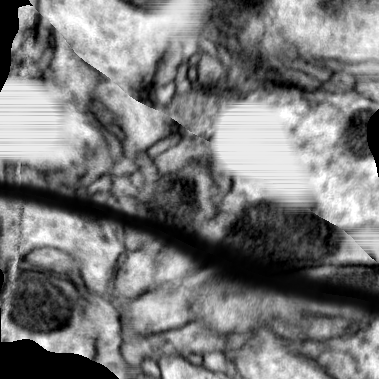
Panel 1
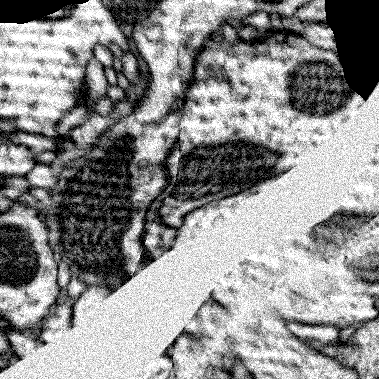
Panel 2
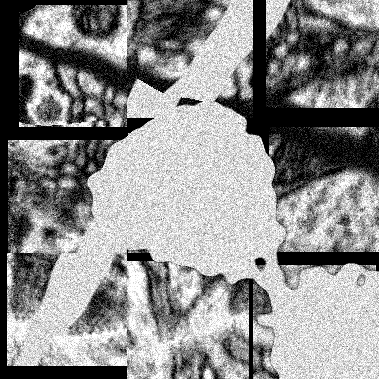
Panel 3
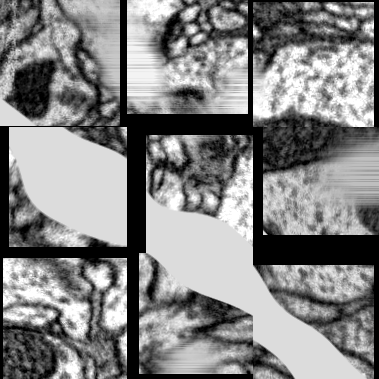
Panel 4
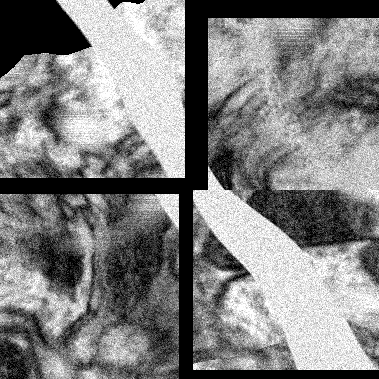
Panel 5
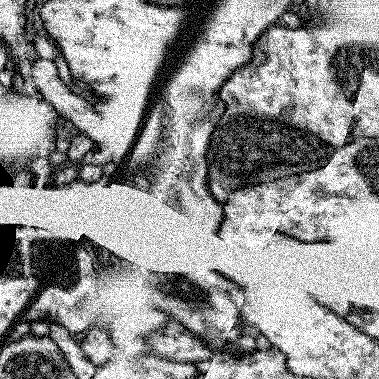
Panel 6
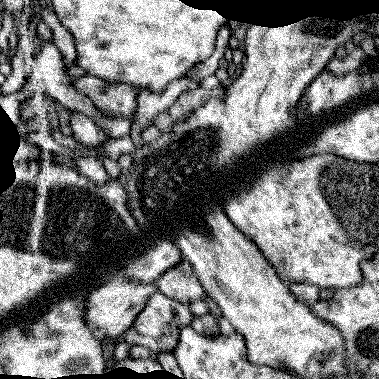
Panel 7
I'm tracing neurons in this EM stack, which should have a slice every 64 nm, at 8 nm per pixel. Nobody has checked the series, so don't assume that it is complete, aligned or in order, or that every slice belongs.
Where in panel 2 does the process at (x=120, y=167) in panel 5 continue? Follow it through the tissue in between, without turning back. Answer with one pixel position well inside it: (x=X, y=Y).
(x=68, y=152)

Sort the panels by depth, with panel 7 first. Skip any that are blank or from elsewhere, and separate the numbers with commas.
7, 6, 2, 5, 1, 4, 3

